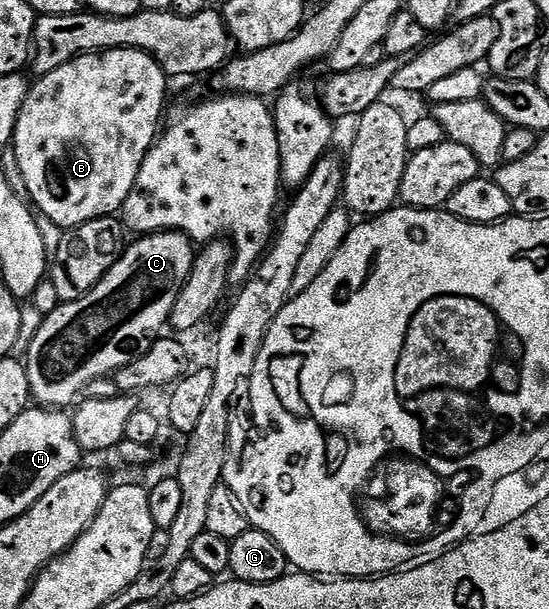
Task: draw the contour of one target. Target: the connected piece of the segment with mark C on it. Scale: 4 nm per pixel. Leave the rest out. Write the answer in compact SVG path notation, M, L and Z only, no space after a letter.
M158 231L155 235L135 238L89 293L80 299L62 301L54 312L45 316L24 358L33 402L47 409L69 408L89 383L113 376L124 365L136 361L136 357L148 353L159 338L158 330L169 324L172 305L176 305L176 297L180 297L192 273L195 254L195 244L182 231Z

